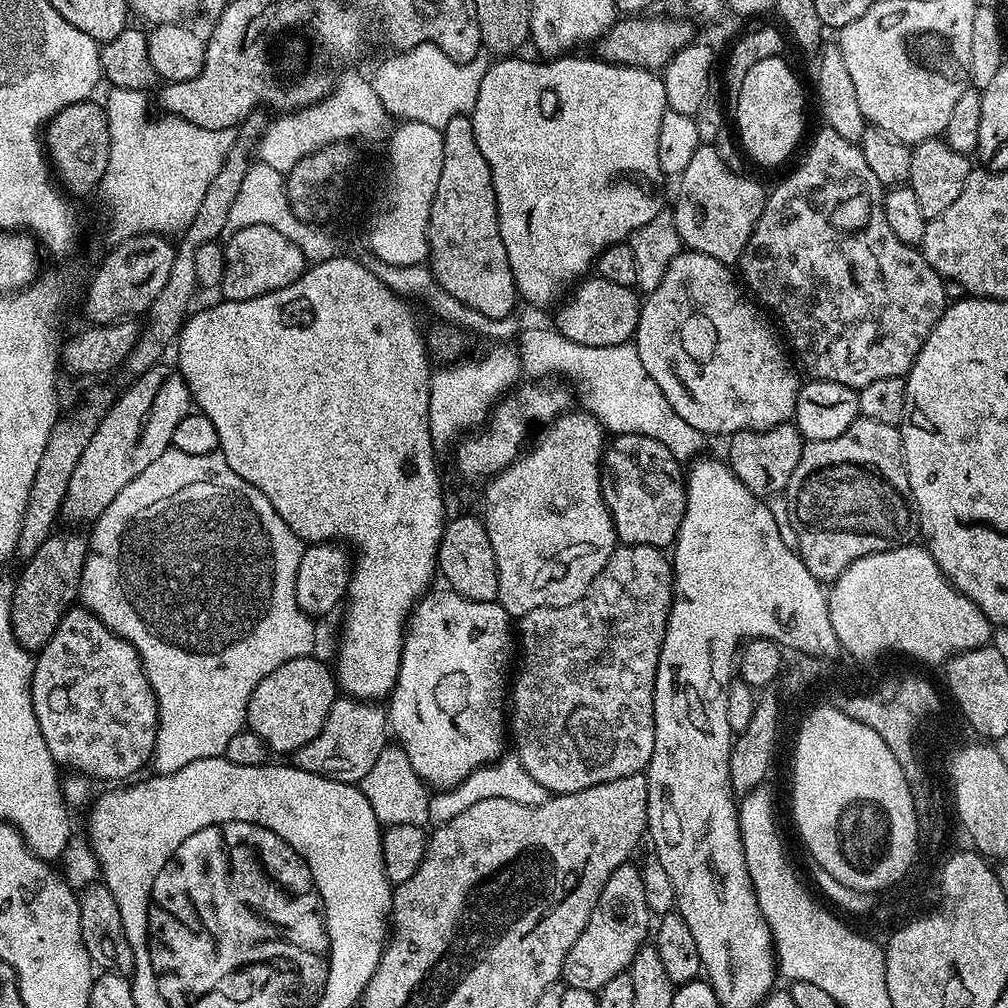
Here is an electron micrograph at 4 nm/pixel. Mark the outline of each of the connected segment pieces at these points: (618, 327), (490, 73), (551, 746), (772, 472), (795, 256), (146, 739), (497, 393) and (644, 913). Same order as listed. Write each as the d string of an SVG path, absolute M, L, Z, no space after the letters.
M592 274L581 279L571 292L572 297L557 310L554 321L556 331L570 338L570 342L582 342L582 346L618 346L629 343L635 337L636 328L642 322L642 300L632 288L606 282L606 278Z
M561 54L555 58L536 59L537 61L500 58L489 63L482 78L482 86L478 86L478 102L474 102L470 113L474 138L478 138L478 150L482 150L482 158L486 158L490 166L494 194L498 202L498 226L502 234L502 246L506 246L506 258L514 274L516 290L523 299L525 296L532 304L550 303L564 287L567 289L573 282L579 281L593 267L602 250L606 250L611 244L621 243L620 228L629 228L633 232L646 226L655 216L661 215L663 208L660 207L664 204L660 197L660 183L665 183L666 177L658 166L658 126L662 126L662 118L669 111L669 106L663 79L647 68L607 64L599 58L587 60L584 56L576 55L580 54Z
M620 544L610 554L610 558L606 562L606 566L602 566L602 570L594 578L594 582L590 582L590 586L586 590L586 594L582 594L582 598L578 598L578 602L570 602L570 606L550 606L549 608L539 608L538 610L530 610L526 615L519 617L518 620L518 668L520 664L520 673L515 673L514 679L510 684L510 740L516 743L514 755L520 760L521 765L525 768L526 773L538 785L544 787L550 794L563 794L566 792L577 792L578 790L586 790L590 786L598 786L606 782L614 782L618 778L626 778L630 774L638 774L647 769L650 758L654 754L654 682L656 681L656 671L658 670L658 654L662 650L662 638L664 637L664 627L668 621L668 611L672 605L672 570L671 559L661 549L654 546L646 546L645 544Z
M795 423L779 424L766 430L742 430L727 437L728 456L726 463L732 473L756 496L767 498L781 495L790 482L790 474L798 467L798 458L802 458L805 439L797 430Z
M824 126L821 129L821 132L813 138L812 145L809 146L808 153L804 156L804 161L773 192L771 189L767 193L764 209L754 226L754 234L750 234L750 242L746 242L746 250L742 250L740 255L738 272L740 268L741 273L739 272L739 275L742 280L742 275L744 275L745 281L743 280L743 283L746 285L747 291L769 313L772 311L780 319L780 324L784 327L785 332L783 332L783 335L786 340L786 335L788 335L789 341L787 340L787 343L790 348L790 343L792 343L793 349L791 348L791 351L793 353L796 351L800 355L800 360L804 363L805 370L809 372L807 374L809 377L861 389L870 386L870 382L878 382L878 378L907 377L908 371L912 368L912 363L916 360L918 350L922 350L930 330L934 330L938 318L944 313L946 307L945 279L934 271L930 262L926 262L926 258L921 254L919 247L904 244L902 238L898 238L898 234L894 234L894 230L890 230L890 222L886 222L886 214L884 213L885 185L878 182L874 170L870 170L866 158L862 158L859 143L855 140L842 138L842 134L838 134L838 130L833 128Z
M69 608L62 622L58 622L54 638L50 638L47 646L35 657L32 665L32 705L42 738L46 738L46 750L50 750L61 769L68 768L64 770L83 774L96 782L124 782L135 777L135 772L152 759L158 705L138 650L110 631L88 608Z
M496 342L491 346L493 348L481 360L468 360L465 364L452 362L433 371L428 411L433 444L451 445L461 434L479 429L487 421L496 401L521 379L520 354L515 347L508 342Z
M629 862L618 866L618 870L610 874L606 886L602 886L602 894L598 894L590 922L586 922L586 930L578 934L578 942L570 946L560 971L567 987L599 993L600 988L610 982L610 978L626 972L632 965L634 954L645 947L647 940L644 939L647 936L649 939L654 916L648 910L640 868L634 864Z

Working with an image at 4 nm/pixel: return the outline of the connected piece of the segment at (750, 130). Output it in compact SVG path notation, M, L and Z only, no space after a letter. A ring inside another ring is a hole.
M783 55L762 58L738 82L736 92L736 132L748 156L764 168L780 164L800 144L804 136L804 88Z

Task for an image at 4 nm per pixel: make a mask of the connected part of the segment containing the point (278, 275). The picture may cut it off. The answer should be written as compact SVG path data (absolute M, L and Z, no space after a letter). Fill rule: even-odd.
M247 226L231 233L224 244L226 270L222 270L222 282L218 292L226 300L249 300L282 286L290 286L305 270L306 261L301 250L290 242L285 235L278 233L271 226Z

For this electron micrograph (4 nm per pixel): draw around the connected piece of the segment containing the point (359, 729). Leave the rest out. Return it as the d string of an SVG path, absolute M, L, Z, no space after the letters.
M344 694L330 706L330 714L322 730L318 730L318 738L310 738L306 746L291 753L290 760L295 767L306 770L310 774L359 785L360 780L373 769L378 754L389 740L390 725L385 709L379 703L356 700Z

